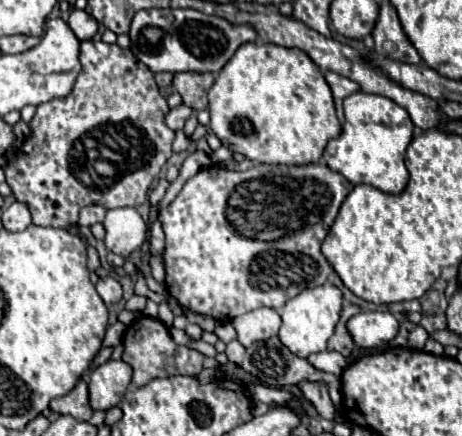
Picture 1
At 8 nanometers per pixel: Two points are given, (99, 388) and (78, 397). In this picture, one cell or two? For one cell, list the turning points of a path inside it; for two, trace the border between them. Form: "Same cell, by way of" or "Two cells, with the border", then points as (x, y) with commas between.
Two cells, with the border (85, 378), (88, 384), (89, 402), (92, 406), (92, 409), (95, 412)

